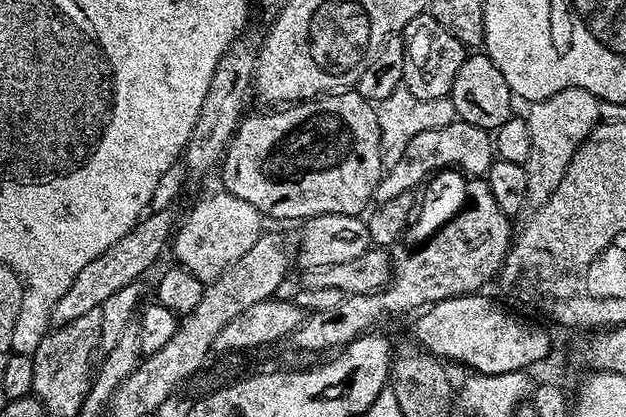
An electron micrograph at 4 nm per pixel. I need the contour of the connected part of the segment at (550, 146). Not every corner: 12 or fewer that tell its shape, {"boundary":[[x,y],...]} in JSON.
{"boundary":[[566,88],[527,107],[526,207],[562,184],[602,103]]}

